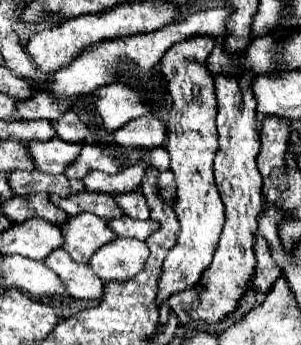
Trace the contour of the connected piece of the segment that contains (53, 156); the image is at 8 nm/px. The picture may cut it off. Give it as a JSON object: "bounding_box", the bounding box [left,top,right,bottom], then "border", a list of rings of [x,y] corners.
{"bounding_box":[25,138,81,174],"border":[[[51,138],[47,142],[25,142],[25,148],[33,158],[35,170],[45,174],[63,174],[67,162],[77,158],[81,144],[69,144],[59,138]]]}

